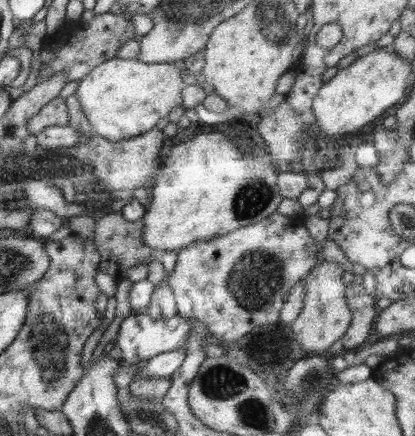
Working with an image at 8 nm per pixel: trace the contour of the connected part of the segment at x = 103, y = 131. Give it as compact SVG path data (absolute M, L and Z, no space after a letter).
M112 58L97 68L94 68L85 78L80 79L74 95L77 96L80 106L94 129L95 135L109 141L132 138L151 128L162 118L170 116L171 111L183 104L182 91L186 84L182 79L182 72L172 63L145 64L135 58Z

